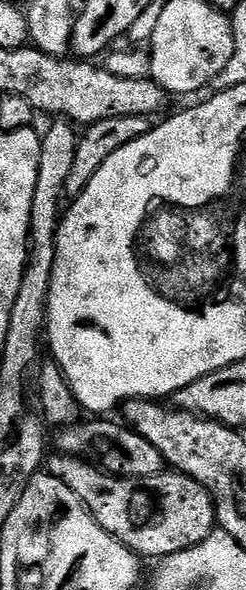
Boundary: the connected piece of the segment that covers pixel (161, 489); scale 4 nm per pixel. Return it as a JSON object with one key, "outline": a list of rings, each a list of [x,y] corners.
{"outline":[[[51,454],[47,474],[62,481],[83,502],[106,533],[122,542],[145,560],[159,561],[182,549],[198,545],[217,526],[216,503],[212,494],[194,477],[171,469],[150,478],[122,479],[72,455]]]}

